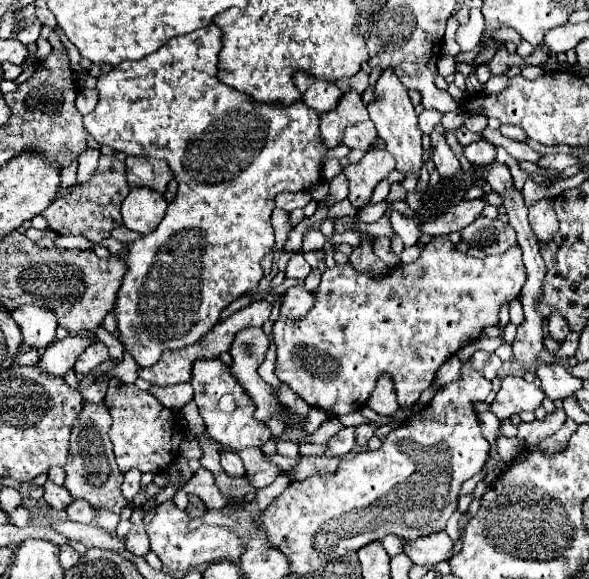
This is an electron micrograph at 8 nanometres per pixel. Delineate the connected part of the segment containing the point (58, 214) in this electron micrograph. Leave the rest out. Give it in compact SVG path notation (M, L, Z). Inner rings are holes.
M101 156L99 166L89 182L71 186L65 196L59 196L49 208L45 208L43 218L49 222L49 230L61 236L69 236L69 234L83 236L93 244L99 244L105 238L109 238L111 230L123 224L121 202L131 190L125 176L127 176L127 168L123 160L119 160L117 156Z

